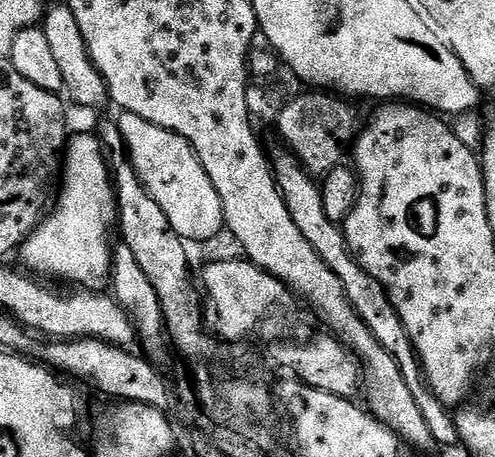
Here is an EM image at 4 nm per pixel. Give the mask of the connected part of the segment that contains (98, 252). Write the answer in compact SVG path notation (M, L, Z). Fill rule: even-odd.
M73 133L62 155L58 197L36 231L19 247L18 255L29 266L27 269L41 279L57 278L60 282L73 282L76 288L103 291L110 282L114 249L113 243L108 243L108 233L113 233L116 221L116 191L106 151L95 133Z

